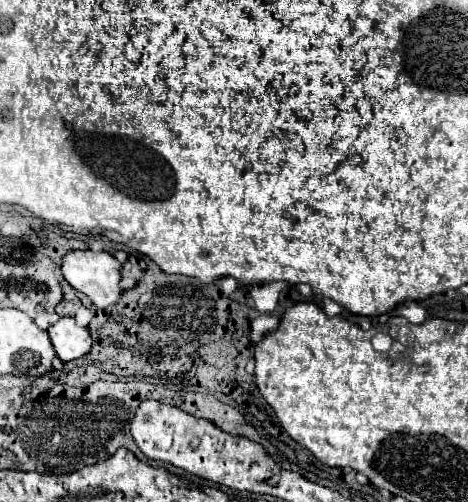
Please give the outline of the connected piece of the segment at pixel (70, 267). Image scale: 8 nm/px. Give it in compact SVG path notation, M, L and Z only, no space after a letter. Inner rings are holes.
M70 252L62 260L62 274L72 288L86 294L98 308L108 308L122 298L122 264L110 252Z

